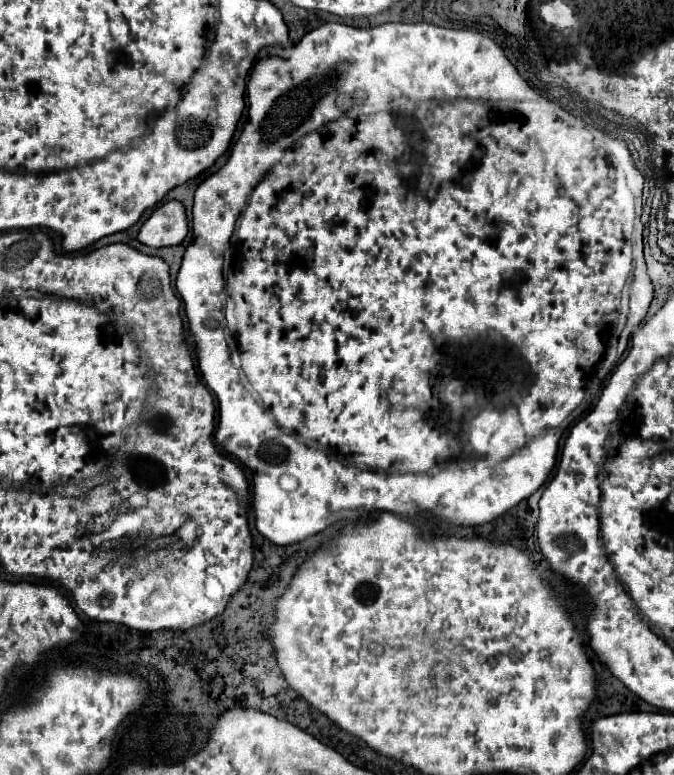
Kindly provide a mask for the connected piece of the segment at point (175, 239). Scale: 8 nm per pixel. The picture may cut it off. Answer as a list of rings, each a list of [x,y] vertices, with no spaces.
[[[167,201],[159,205],[153,215],[143,223],[139,241],[151,247],[179,245],[189,231],[185,207],[181,201]]]

